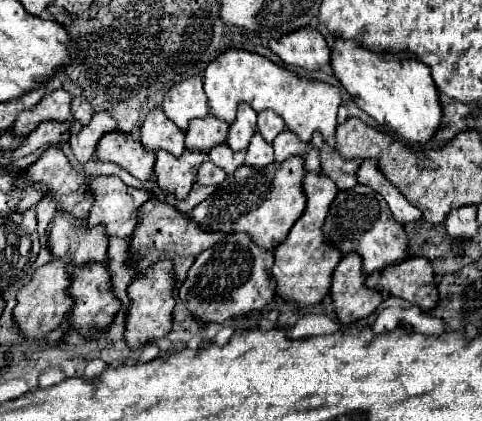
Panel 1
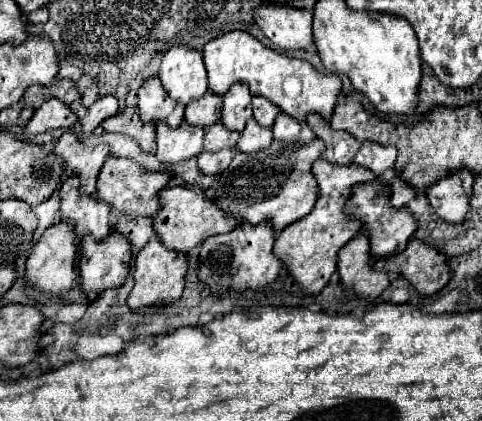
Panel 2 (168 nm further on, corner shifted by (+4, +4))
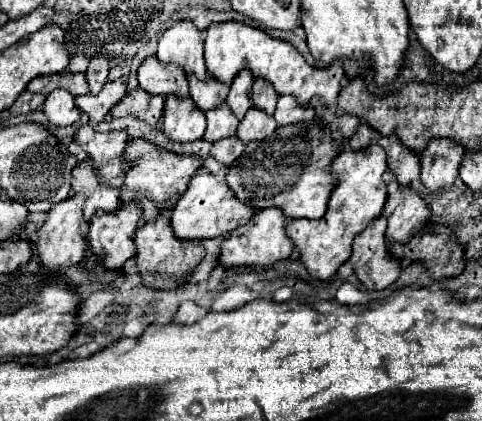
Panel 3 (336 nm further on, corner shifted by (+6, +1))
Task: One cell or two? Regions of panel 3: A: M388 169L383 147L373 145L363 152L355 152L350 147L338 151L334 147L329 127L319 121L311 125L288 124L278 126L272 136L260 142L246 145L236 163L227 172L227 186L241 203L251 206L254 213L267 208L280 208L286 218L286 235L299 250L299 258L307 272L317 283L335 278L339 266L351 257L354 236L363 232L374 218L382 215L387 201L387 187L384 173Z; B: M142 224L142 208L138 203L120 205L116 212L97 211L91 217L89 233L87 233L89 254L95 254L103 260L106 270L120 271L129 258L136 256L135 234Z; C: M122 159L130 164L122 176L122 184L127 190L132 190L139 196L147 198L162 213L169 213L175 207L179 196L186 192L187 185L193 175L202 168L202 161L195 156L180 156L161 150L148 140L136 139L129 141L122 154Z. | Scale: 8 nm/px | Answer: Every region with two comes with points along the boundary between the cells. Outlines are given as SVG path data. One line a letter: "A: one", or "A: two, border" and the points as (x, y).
A: two, border (338, 151), (327, 166), (333, 181), (324, 213), (316, 219), (296, 217), (287, 222)
B: one
C: one

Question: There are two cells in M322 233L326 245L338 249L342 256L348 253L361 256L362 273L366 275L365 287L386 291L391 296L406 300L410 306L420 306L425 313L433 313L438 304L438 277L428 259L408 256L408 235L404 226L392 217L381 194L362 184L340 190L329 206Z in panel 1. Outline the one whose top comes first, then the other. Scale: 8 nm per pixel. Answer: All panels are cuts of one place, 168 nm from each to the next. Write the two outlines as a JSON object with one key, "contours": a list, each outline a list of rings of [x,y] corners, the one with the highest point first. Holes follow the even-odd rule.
{"contours":[[[[358,184],[352,189],[337,192],[322,225],[326,245],[334,247],[342,256],[355,253],[361,256],[362,273],[372,275],[408,258],[408,235],[404,226],[392,217],[387,201],[371,188]]],[[[408,256],[397,265],[367,275],[364,285],[402,298],[410,306],[420,306],[422,311],[430,314],[438,304],[437,279],[428,259]]]]}

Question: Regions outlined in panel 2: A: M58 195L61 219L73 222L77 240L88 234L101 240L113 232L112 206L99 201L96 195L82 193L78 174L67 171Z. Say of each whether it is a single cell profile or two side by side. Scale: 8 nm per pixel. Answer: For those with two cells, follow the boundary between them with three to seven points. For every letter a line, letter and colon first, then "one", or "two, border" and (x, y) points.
A: one

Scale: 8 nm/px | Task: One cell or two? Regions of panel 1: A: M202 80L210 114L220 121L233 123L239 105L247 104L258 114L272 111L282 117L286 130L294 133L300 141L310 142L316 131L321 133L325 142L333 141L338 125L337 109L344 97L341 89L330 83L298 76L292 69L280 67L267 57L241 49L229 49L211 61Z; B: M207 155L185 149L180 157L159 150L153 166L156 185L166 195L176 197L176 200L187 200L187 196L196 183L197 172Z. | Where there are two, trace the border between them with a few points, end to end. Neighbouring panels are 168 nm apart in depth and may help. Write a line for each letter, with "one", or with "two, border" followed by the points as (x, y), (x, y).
A: one
B: one

